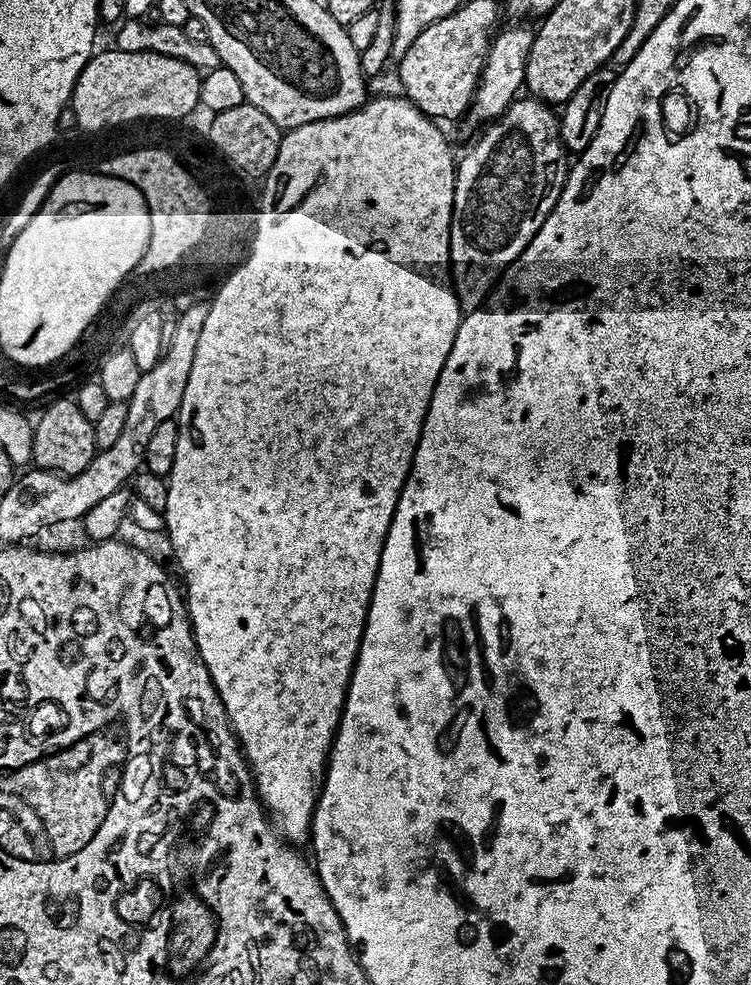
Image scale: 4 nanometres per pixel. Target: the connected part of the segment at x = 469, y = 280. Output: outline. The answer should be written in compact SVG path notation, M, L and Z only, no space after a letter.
M527 99L513 100L512 105L497 120L491 121L481 131L485 132L469 146L464 157L459 157L456 165L448 263L452 289L456 291L458 302L464 310L478 308L488 299L489 292L504 269L515 262L522 250L526 250L530 238L538 234L542 222L546 222L546 218L554 210L568 177L570 156L564 143L560 141L559 115L544 101Z

